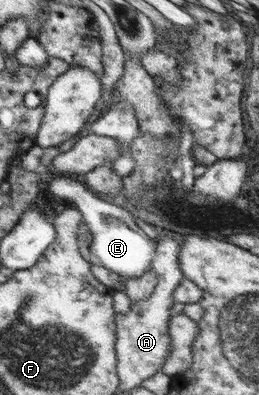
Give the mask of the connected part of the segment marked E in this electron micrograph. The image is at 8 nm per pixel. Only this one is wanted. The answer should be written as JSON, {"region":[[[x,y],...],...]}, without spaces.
{"region":[[[67,174],[53,175],[49,179],[49,190],[59,196],[72,200],[75,208],[81,211],[85,224],[91,232],[89,251],[92,258],[103,267],[119,273],[121,280],[139,277],[152,269],[152,260],[157,252],[157,245],[135,222],[134,215],[121,206],[113,205],[87,190],[81,181],[67,177]]]}

